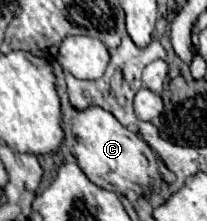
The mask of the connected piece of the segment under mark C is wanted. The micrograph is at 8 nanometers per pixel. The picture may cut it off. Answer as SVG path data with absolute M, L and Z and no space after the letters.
M88 106L84 110L78 110L78 114L70 120L70 126L74 134L72 154L90 182L112 190L118 196L124 194L124 190L142 194L144 188L152 184L154 176L158 174L154 150L138 134L122 126L110 112L100 106Z

